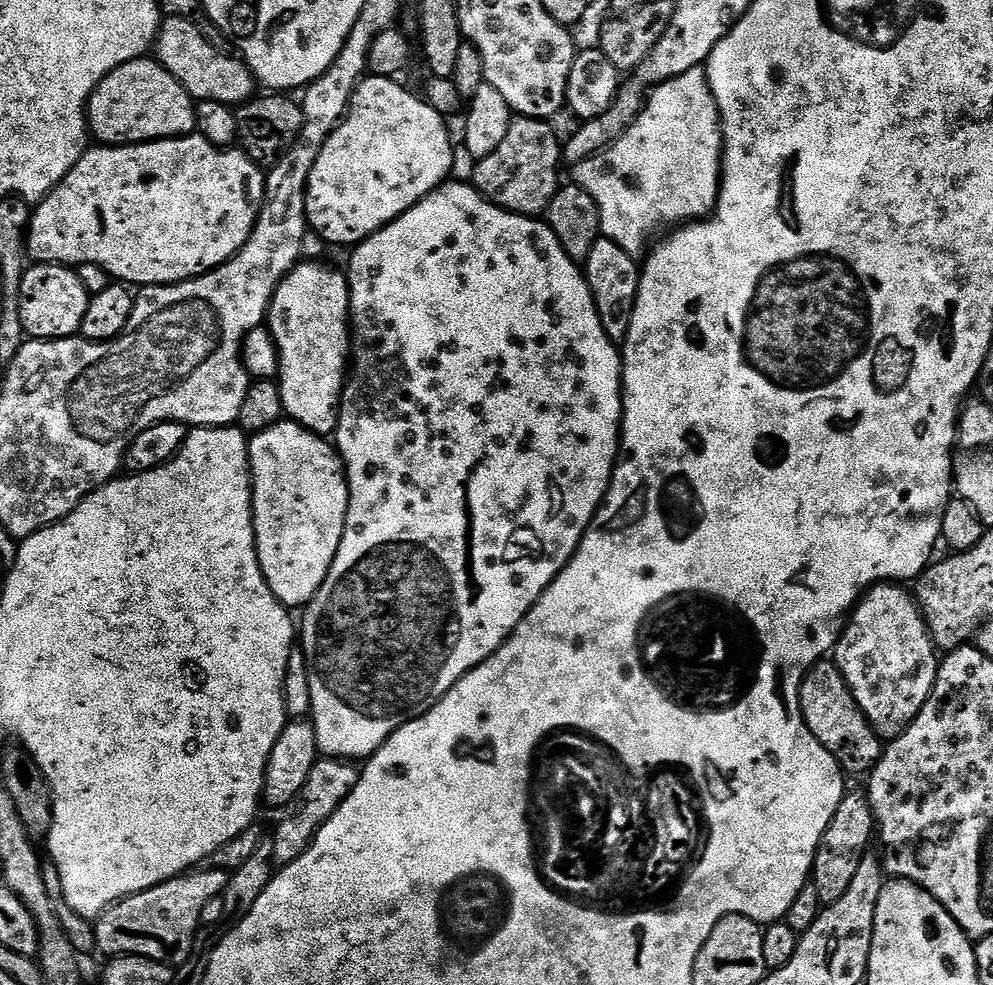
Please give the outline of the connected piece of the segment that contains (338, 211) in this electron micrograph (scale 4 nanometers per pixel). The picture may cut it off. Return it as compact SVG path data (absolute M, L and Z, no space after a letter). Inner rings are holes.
M365 75L354 90L348 112L340 125L332 131L326 146L310 170L306 214L311 231L322 237L325 245L348 244L355 246L373 236L422 198L426 198L452 175L452 136L448 133L449 121L434 110L419 95L400 85L391 76Z

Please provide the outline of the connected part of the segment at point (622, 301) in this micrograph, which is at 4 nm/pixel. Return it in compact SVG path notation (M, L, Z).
M601 238L594 242L594 250L590 250L588 259L583 261L582 271L585 280L588 281L590 294L594 298L594 306L598 310L602 330L606 330L613 344L623 345L630 330L630 318L634 314L634 306L638 298L642 268L637 257L626 254L626 250L618 246L618 242Z

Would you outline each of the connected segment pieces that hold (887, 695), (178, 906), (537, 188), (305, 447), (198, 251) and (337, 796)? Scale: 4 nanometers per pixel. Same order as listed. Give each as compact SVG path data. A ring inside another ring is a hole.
M885 582L869 588L852 609L834 649L836 669L842 674L850 694L854 694L854 702L858 702L862 714L881 738L901 736L914 722L930 698L932 687L936 685L938 649L928 632L928 623L920 613L915 595L904 588L907 587L896 582Z
M211 866L203 870L189 870L150 890L119 900L95 921L97 949L101 953L104 951L108 958L141 956L173 966L185 964L192 953L192 945L196 943L196 934L202 927L202 910L206 902L223 897L228 877L229 873Z
M529 116L513 118L510 130L506 130L506 138L502 138L494 154L486 154L486 158L477 160L470 181L472 187L492 204L513 212L515 216L543 217L554 194L562 186L562 140L556 137L552 126L547 120L535 120Z
M287 418L249 439L248 460L252 464L252 521L260 569L270 590L285 608L303 609L318 594L322 582L326 582L326 574L342 542L348 513L348 475L344 472L344 461L325 437Z
M189 134L177 136L171 140L149 140L146 144L122 144L119 146L92 146L83 158L62 178L62 182L49 196L45 196L32 209L32 220L28 224L28 255L33 261L42 264L67 264L79 266L93 264L104 269L113 281L128 286L151 286L153 284L180 284L183 280L192 280L195 276L205 276L218 266L222 266L244 243L256 225L260 208L264 205L264 182L266 172L261 165L244 153L239 146L219 148L205 136Z
M344 758L317 760L314 770L310 770L310 778L306 778L306 786L302 786L294 807L287 813L289 816L277 826L276 833L270 836L272 859L277 865L292 864L302 858L321 826L336 813L338 806L342 806L344 799L354 790L360 781L361 769L352 764L355 763Z

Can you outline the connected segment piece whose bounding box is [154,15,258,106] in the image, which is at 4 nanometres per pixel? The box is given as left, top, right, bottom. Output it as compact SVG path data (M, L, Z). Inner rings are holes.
M165 15L160 21L160 32L156 36L155 59L187 90L193 101L213 100L239 106L253 99L257 91L255 88L258 88L258 81L247 64L235 55L232 57L219 52L200 33L196 22L195 19L187 16Z

